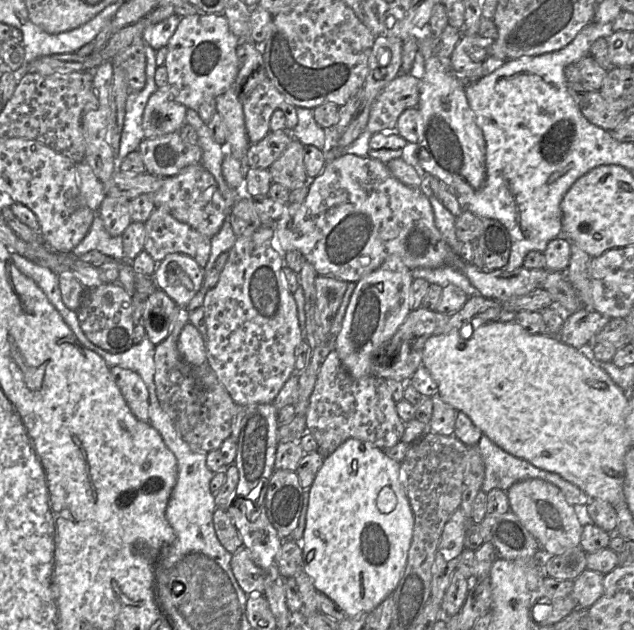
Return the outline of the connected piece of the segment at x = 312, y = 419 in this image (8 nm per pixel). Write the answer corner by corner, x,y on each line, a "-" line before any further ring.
333,349
329,352
320,366
306,413
307,432
314,436
318,454
325,459
349,438
368,442
381,450
389,449
401,441
405,424
396,411
396,402
384,378
374,374
354,378
340,361
337,351

